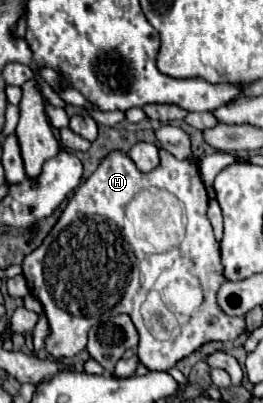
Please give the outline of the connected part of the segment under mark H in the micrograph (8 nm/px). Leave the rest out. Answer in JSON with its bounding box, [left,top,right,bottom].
[21,149,247,371]

